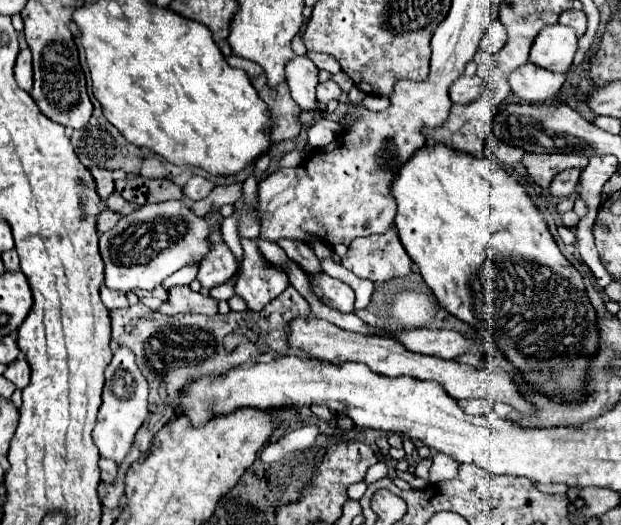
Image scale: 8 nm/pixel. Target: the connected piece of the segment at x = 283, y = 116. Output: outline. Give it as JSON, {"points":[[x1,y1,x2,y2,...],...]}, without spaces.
{"points":[[231,55,227,59,227,63,231,67,243,69,249,75,251,85,257,89,259,97,267,103,269,117,271,117,271,141,277,143,277,141,297,137,299,131,301,131,301,125,297,121,301,107,297,103,293,103,289,87,285,83,281,83,279,87,267,87,263,69,257,63,243,59,239,55]]}

